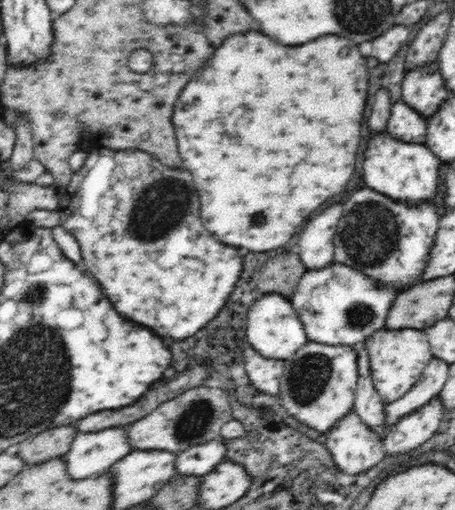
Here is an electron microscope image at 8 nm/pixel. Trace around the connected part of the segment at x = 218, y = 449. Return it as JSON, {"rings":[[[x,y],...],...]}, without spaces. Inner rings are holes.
{"rings":[[[211,440],[188,447],[177,453],[175,471],[181,476],[203,476],[211,473],[225,459],[227,446],[224,440]]]}

